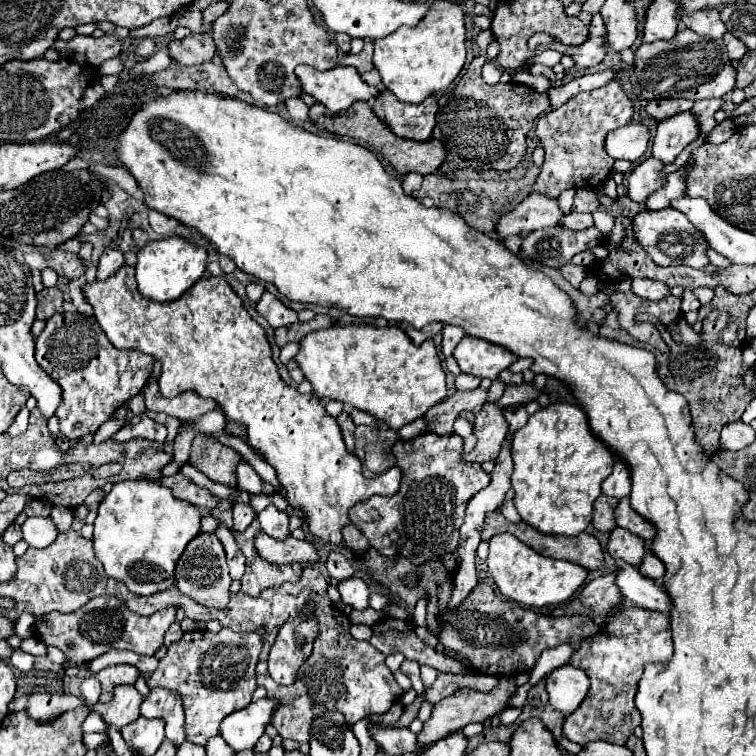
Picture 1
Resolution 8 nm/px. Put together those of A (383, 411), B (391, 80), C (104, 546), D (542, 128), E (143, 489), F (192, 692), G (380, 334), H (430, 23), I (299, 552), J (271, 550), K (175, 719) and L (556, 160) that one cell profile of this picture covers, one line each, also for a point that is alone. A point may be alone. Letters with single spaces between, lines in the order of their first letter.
A G
B H
C E
D L
F
I J
K

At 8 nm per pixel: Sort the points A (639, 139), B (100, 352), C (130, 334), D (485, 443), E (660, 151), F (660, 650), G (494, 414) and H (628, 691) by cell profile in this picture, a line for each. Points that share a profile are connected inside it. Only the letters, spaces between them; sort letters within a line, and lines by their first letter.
A
B
C
D G
E
F H

